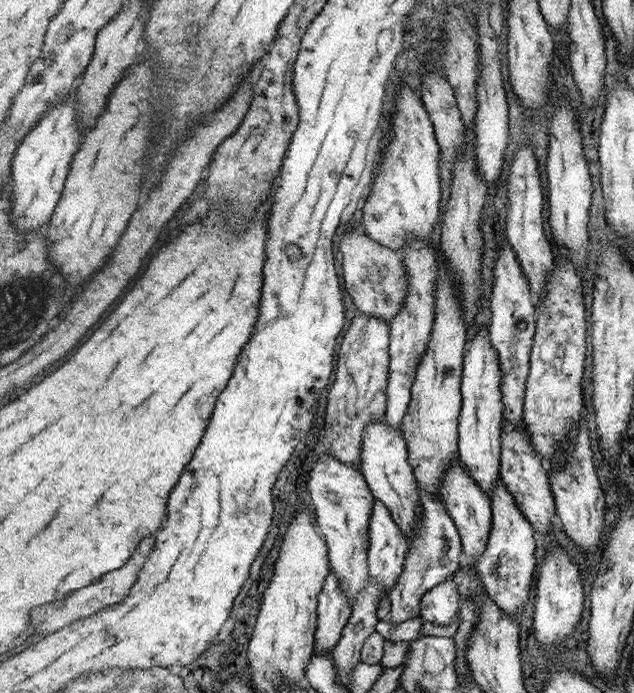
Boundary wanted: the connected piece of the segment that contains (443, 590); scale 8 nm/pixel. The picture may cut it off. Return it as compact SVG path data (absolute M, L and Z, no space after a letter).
M451 577L443 583L431 588L421 598L421 612L419 616L435 625L446 626L452 624L452 618L460 608L462 596L459 593L458 585Z

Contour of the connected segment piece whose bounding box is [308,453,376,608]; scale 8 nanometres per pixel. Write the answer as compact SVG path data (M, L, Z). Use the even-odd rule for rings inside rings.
M331 453L326 455L322 455L318 459L318 463L310 471L310 480L308 481L310 502L314 503L316 507L316 527L329 546L331 570L340 577L341 590L345 590L345 594L348 594L349 604L353 608L352 604L357 601L358 593L365 588L367 581L370 580L368 565L369 522L372 520L372 507L376 498L369 489L369 485L360 469L356 466L350 466L349 463L342 462Z

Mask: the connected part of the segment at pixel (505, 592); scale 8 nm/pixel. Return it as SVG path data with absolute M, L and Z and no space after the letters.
M500 478L497 480L495 490L491 490L488 496L490 496L493 512L491 531L486 549L482 556L477 558L476 570L480 573L486 591L496 599L501 610L504 610L505 614L515 614L516 617L520 617L530 594L530 584L536 568L536 558L534 558L536 540L532 532L533 526Z

